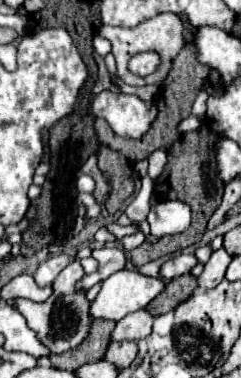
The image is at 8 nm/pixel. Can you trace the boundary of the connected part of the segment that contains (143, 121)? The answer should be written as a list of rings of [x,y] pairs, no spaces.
[[[102,91],[92,99],[92,115],[108,121],[114,133],[122,137],[142,137],[158,115],[154,101],[142,101],[136,95],[124,95],[114,91]]]

